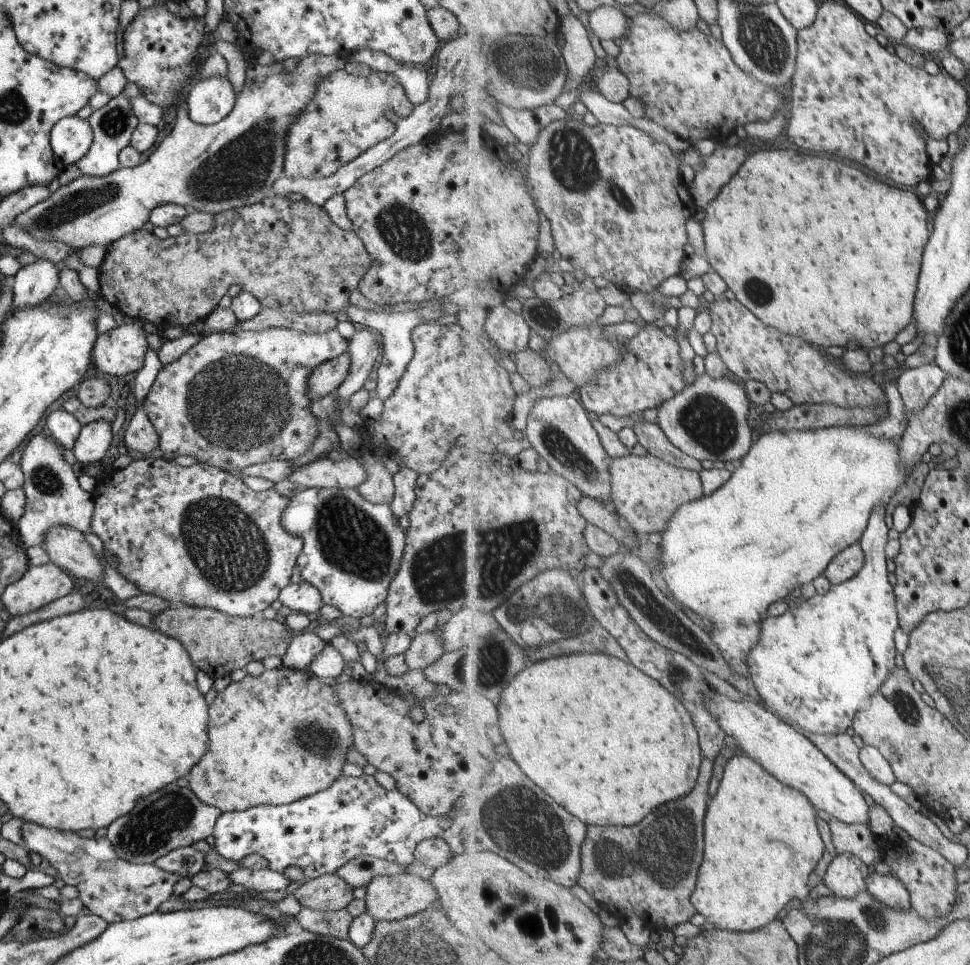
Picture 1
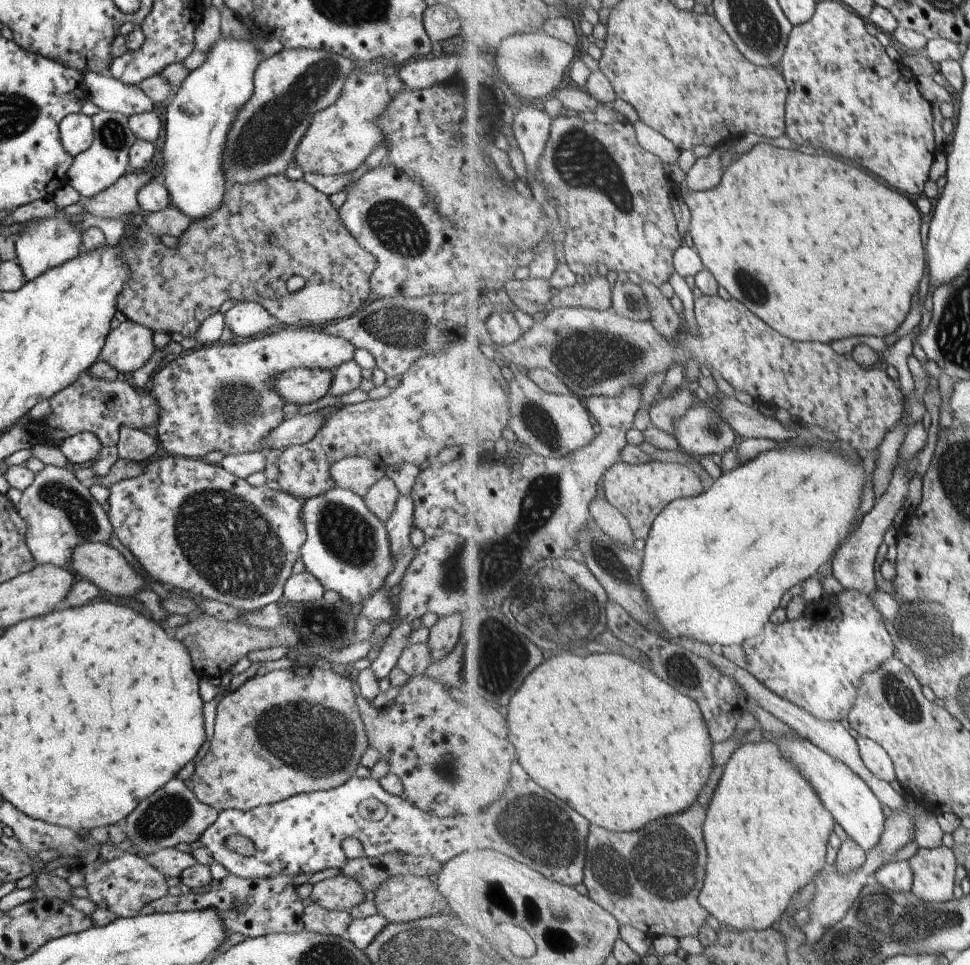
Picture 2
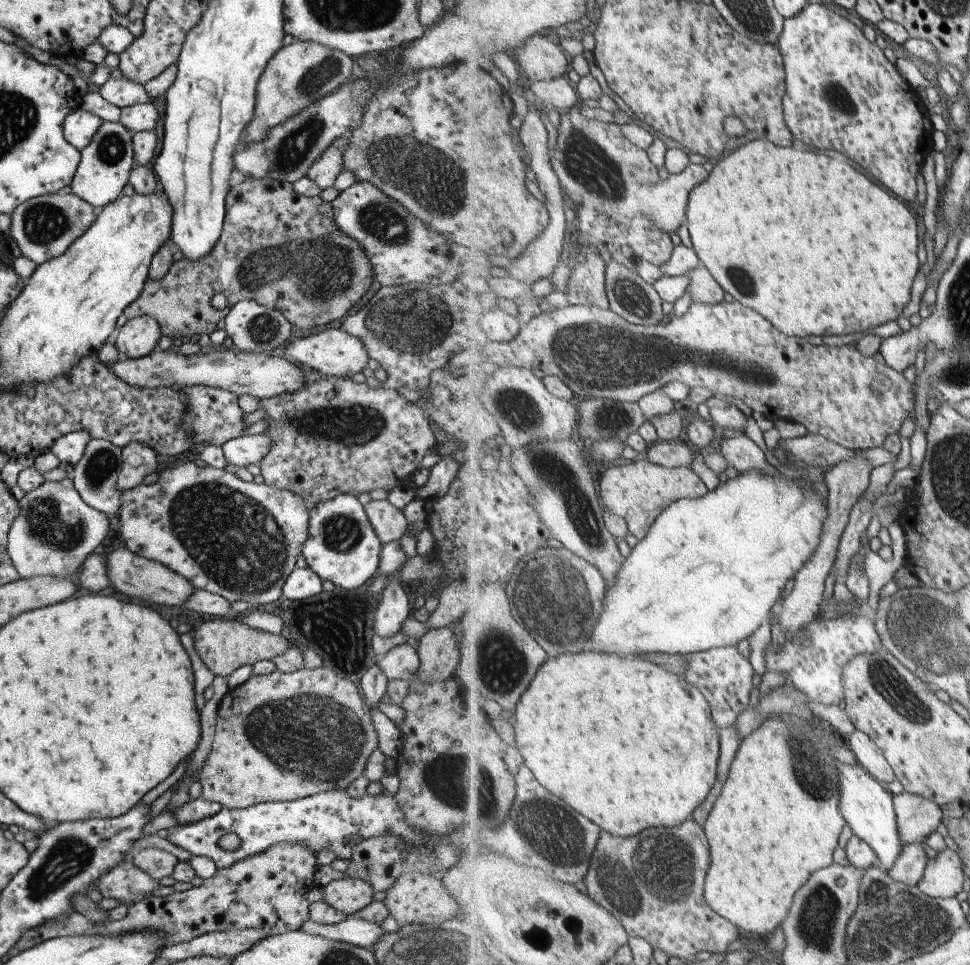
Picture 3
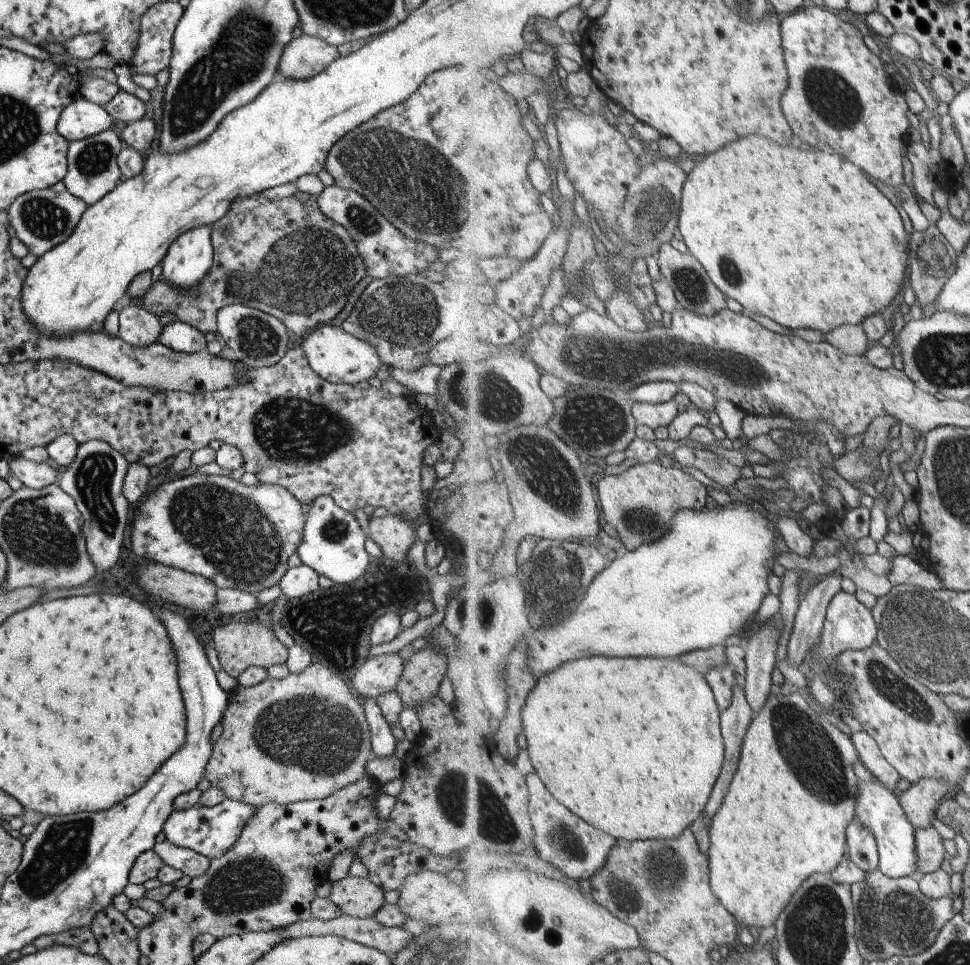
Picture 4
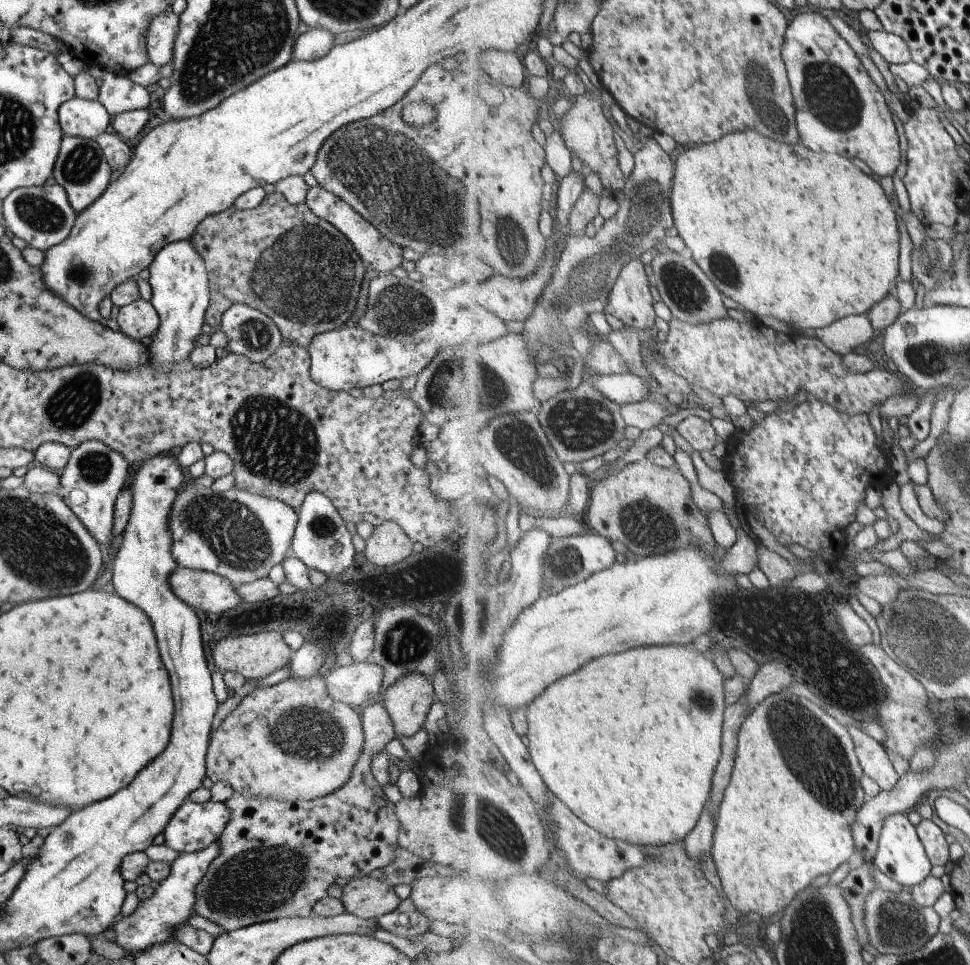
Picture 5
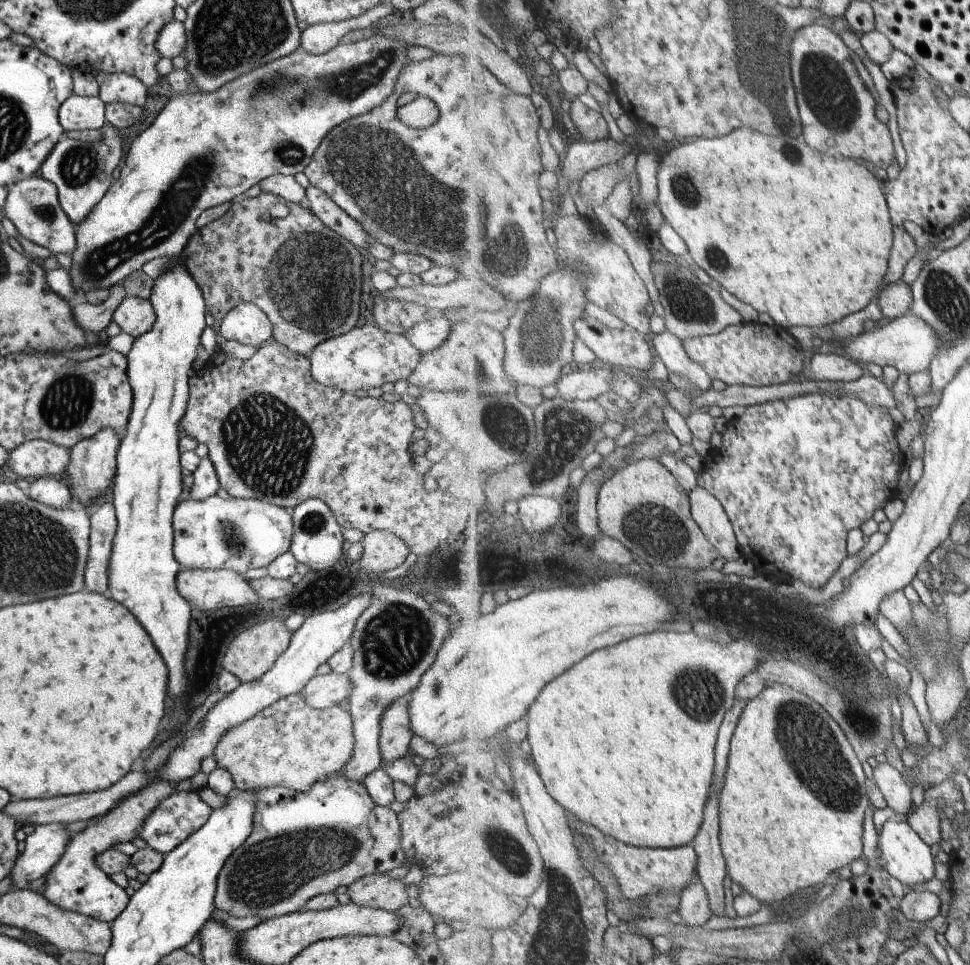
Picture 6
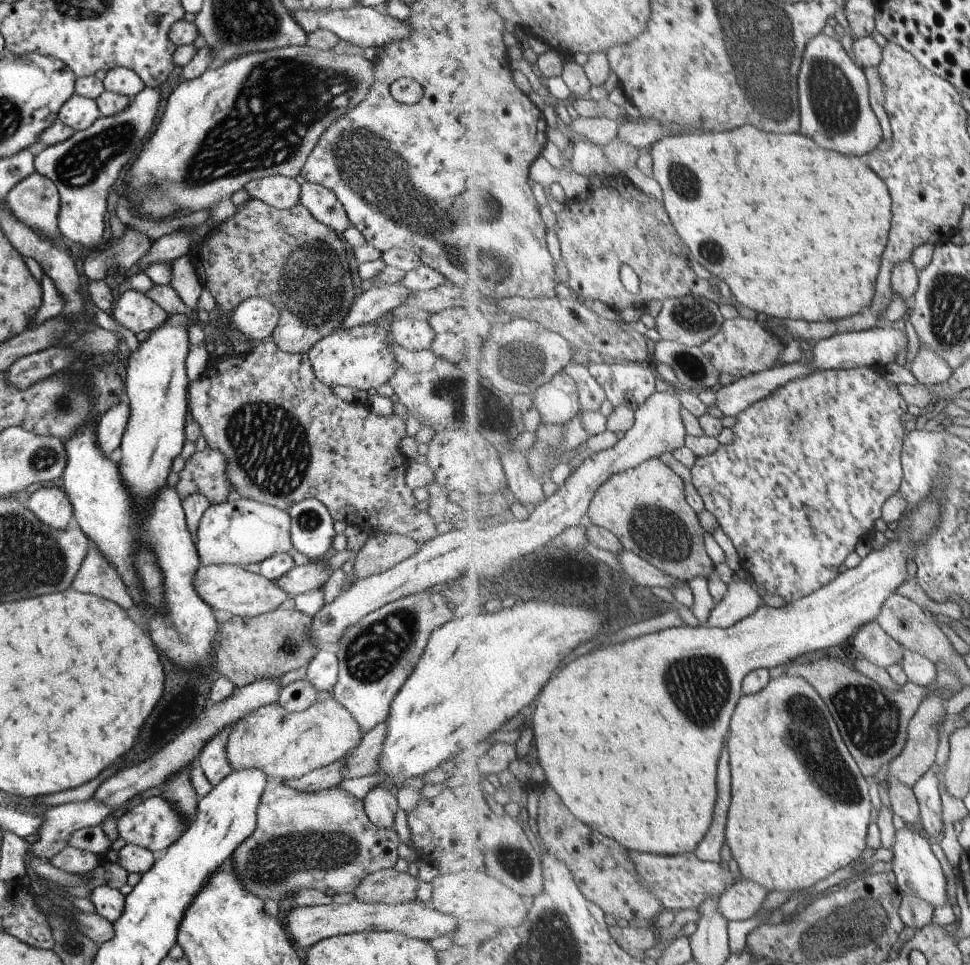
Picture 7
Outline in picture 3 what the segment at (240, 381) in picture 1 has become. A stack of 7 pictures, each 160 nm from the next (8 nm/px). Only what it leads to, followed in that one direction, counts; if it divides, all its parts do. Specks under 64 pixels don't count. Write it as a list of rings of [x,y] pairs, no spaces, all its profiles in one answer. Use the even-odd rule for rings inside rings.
[[[325,328],[317,334],[295,338],[285,344],[283,352],[285,358],[291,358],[305,370],[317,371],[325,376],[340,379],[359,373],[366,366],[368,358],[361,341],[340,328]],[[195,385],[183,387],[184,409],[180,416],[180,430],[190,435],[191,446],[195,444],[213,445],[220,447],[224,442],[235,437],[242,437],[247,424],[243,419],[244,412],[239,409],[236,394],[215,387]]]

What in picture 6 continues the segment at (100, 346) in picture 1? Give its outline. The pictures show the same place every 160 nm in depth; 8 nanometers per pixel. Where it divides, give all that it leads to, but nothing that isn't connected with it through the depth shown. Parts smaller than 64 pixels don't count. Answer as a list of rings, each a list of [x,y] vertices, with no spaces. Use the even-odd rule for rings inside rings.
[[[125,296],[115,308],[112,322],[121,329],[122,333],[135,339],[152,328],[155,314],[148,299]]]

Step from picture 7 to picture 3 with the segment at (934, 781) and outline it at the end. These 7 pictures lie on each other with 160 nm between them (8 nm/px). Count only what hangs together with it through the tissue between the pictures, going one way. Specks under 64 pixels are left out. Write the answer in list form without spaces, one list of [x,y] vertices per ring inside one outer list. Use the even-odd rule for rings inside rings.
[[[913,843],[905,846],[898,860],[887,871],[897,882],[918,886],[925,874],[928,860],[923,846]]]

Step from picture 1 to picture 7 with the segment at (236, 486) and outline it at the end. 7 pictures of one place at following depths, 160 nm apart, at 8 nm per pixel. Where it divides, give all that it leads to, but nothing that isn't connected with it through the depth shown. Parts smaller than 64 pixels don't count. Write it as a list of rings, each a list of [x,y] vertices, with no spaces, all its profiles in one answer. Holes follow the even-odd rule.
[[[249,499],[210,504],[199,519],[192,541],[200,566],[257,564],[270,556],[286,553],[292,547],[290,518],[276,506]]]

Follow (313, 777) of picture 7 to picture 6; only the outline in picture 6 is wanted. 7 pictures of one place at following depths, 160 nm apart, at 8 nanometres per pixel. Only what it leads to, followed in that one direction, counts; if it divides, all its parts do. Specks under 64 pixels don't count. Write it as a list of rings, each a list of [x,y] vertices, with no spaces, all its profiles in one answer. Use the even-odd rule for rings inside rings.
[[[376,584],[369,606],[361,612],[349,638],[351,668],[348,669],[349,705],[353,730],[351,758],[335,772],[345,780],[362,781],[373,770],[382,769],[377,740],[383,710],[393,700],[408,695],[417,686],[421,674],[433,664],[435,654],[455,620],[453,610],[443,617],[431,610],[427,598],[405,590],[398,591]]]

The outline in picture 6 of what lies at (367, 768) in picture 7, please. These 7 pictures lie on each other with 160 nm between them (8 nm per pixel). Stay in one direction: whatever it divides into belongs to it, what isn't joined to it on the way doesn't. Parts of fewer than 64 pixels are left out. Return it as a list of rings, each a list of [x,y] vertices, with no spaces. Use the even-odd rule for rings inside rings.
[[[409,695],[401,696],[383,710],[377,740],[382,767],[391,760],[404,757],[408,752],[412,736],[407,718],[407,700]]]

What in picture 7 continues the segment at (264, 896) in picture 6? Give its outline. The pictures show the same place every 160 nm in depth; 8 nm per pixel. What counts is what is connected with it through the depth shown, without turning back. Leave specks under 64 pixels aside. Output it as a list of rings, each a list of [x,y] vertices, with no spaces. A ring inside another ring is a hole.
[[[268,778],[256,808],[256,827],[231,853],[230,863],[239,884],[249,894],[261,901],[273,900],[279,906],[290,903],[289,896],[299,889],[332,888],[335,893],[352,893],[364,876],[393,868],[398,862],[395,850],[399,843],[392,826],[375,826],[364,814],[362,800],[339,787],[308,793]]]

